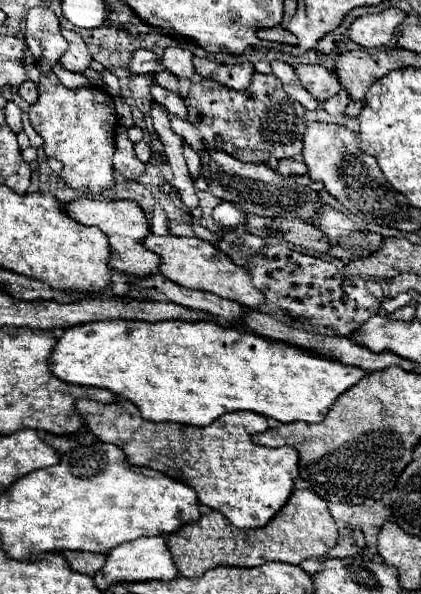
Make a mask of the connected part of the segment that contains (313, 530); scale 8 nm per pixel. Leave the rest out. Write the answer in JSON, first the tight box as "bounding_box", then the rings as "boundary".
{"bounding_box":[167,490,339,578],"boundary":[[[295,490],[283,510],[263,528],[239,530],[221,514],[211,510],[201,516],[199,522],[183,526],[179,532],[167,536],[167,548],[181,576],[197,578],[217,566],[251,568],[261,566],[269,560],[299,564],[305,558],[317,558],[327,554],[337,542],[339,530],[331,518],[327,504],[311,490]]]}

